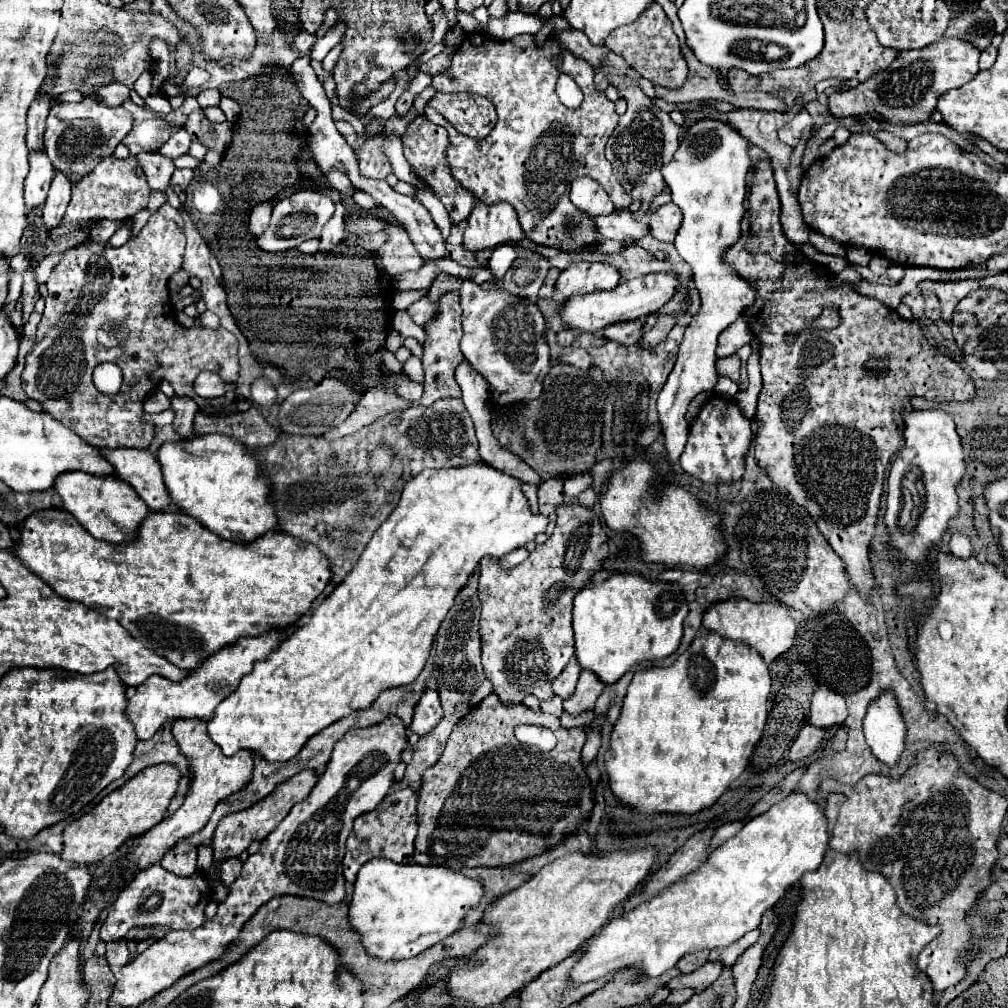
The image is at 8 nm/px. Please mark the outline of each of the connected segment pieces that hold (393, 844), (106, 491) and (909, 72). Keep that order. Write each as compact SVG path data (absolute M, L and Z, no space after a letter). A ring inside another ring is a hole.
M406 787L386 795L386 799L378 805L378 809L368 811L354 821L354 829L346 841L346 857L342 861L346 881L352 885L358 869L374 857L386 857L394 863L412 863L416 831L418 831L416 793L410 791L410 787Z
M70 471L58 475L54 481L54 491L60 495L62 505L66 511L70 511L90 535L102 541L110 543L122 543L128 539L134 539L134 533L140 525L140 519L148 515L146 503L140 499L140 495L122 479L116 475L86 475L80 471Z
M940 39L918 51L902 51L884 73L868 79L866 83L860 83L854 89L834 91L828 97L830 113L834 115L834 119L826 127L832 127L836 131L846 117L864 113L880 113L884 119L896 125L926 121L936 109L938 97L942 93L962 87L978 73L978 59L980 51L972 43L958 39Z

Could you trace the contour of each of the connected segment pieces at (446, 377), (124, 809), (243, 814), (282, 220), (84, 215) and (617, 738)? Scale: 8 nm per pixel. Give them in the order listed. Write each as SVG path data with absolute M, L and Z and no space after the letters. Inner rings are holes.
M442 295L438 301L432 301L430 297L422 297L414 301L408 307L408 315L412 321L426 331L424 341L424 355L422 355L422 367L424 367L424 395L420 399L422 405L432 405L436 399L442 397L458 397L460 387L454 379L456 365L464 359L460 351L460 339L462 339L462 325L460 325L460 307L458 299L450 299L450 295ZM438 307L438 313L436 313Z
M160 763L146 767L134 775L126 785L106 795L90 813L84 813L64 829L64 851L62 859L90 865L112 855L130 837L146 833L150 827L158 825L168 811L170 799L178 789L180 771L176 765Z
M300 771L286 783L280 783L272 795L262 799L262 803L256 803L254 807L248 807L246 811L236 811L236 813L222 817L222 821L218 823L216 833L212 837L214 865L228 857L238 857L242 851L248 849L248 845L254 839L264 839L270 831L274 831L274 827L278 827L278 823L290 813L290 807L294 807L296 803L302 803L302 799L306 799L306 795L310 795L314 785L318 783L318 777L320 777L318 771Z
M300 191L294 193L274 205L270 227L258 237L258 247L264 251L286 251L298 247L306 239L314 239L320 235L322 227L334 215L334 201L328 195L318 191Z
M106 157L102 159L94 171L90 171L84 179L80 179L72 187L72 199L66 209L66 215L62 217L60 225L68 223L92 223L92 221L124 221L146 209L148 205L148 193L150 187L146 183L142 167L136 163L134 157L128 159L116 159L116 157Z
M714 633L696 637L690 643L690 647L670 667L648 667L644 671L634 673L632 683L628 685L628 693L624 697L620 719L612 731L610 749L606 751L606 771L608 771L608 779L610 779L610 787L612 787L614 795L624 805L636 807L642 813L696 813L696 811L706 809L708 805L716 803L716 799L728 789L728 785L742 775L742 771L748 763L748 757L752 755L752 751L764 731L766 717L768 717L768 705L770 705L770 701L768 701L770 683L772 683L770 667L752 647L746 647L746 643L734 643L730 639L722 639L720 635L714 635Z

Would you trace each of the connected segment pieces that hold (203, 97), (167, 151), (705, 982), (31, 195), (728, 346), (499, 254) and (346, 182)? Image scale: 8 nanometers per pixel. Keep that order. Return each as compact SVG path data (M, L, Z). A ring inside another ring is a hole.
M204 89L196 95L196 99L202 107L212 107L212 105L220 103L220 91L218 89Z
M182 127L182 129L178 129L178 131L172 133L172 137L160 147L158 153L164 155L164 157L168 157L168 159L176 159L176 157L184 155L190 149L190 143L192 143L192 139L186 133L186 129Z
M708 961L704 963L700 969L692 971L692 973L686 973L686 975L680 975L680 977L674 977L672 981L668 981L668 987L670 989L682 989L682 987L694 987L696 991L702 991L706 989L708 985L712 985L718 975L722 973L722 963L718 961Z
M46 149L34 151L29 157L29 165L29 173L24 185L24 201L26 201L26 207L32 209L44 203L50 181L54 177L54 167L46 155Z
M738 317L728 329L724 329L720 333L716 349L717 358L735 354L742 345L750 343L750 337L752 337L752 331L750 331L748 323L742 317Z
M506 245L506 247L496 247L492 251L492 257L488 261L490 269L492 269L492 275L494 279L502 279L502 275L512 267L512 261L516 259L516 251L514 251L514 245Z
M340 169L328 171L328 173L326 173L326 181L328 181L334 189L338 189L344 197L352 197L352 183L350 183L350 179L346 177L346 173L342 173Z

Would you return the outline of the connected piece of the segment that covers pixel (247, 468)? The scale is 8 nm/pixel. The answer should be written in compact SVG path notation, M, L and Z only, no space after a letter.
M202 435L194 439L180 439L180 441L166 441L156 451L164 485L170 495L170 501L184 511L186 515L194 517L212 533L232 539L236 543L250 543L258 535L264 535L276 529L276 515L274 505L268 501L270 489L264 477L258 475L258 461L254 459L252 451L248 451L242 443L226 435Z

